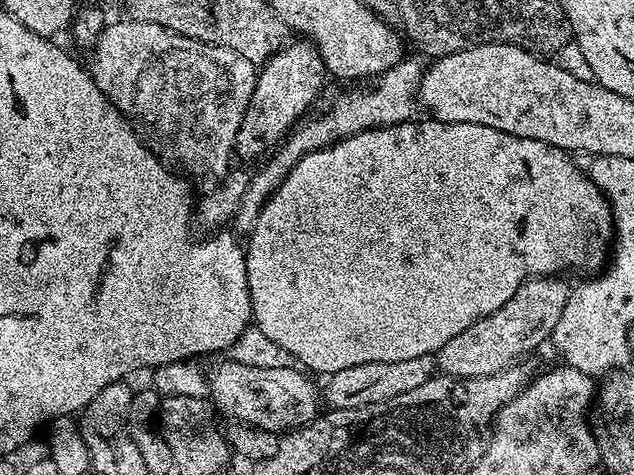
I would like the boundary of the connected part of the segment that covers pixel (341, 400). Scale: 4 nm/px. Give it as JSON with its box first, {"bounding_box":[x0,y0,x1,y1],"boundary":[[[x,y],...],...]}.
{"bounding_box":[323,354,439,410],"boundary":[[[434,354],[419,355],[415,359],[399,359],[395,363],[359,363],[355,367],[347,367],[338,373],[328,374],[329,381],[323,385],[323,401],[330,410],[354,409],[371,403],[383,403],[387,399],[395,399],[395,395],[403,395],[407,391],[415,391],[415,387],[423,387],[439,369]]]}

